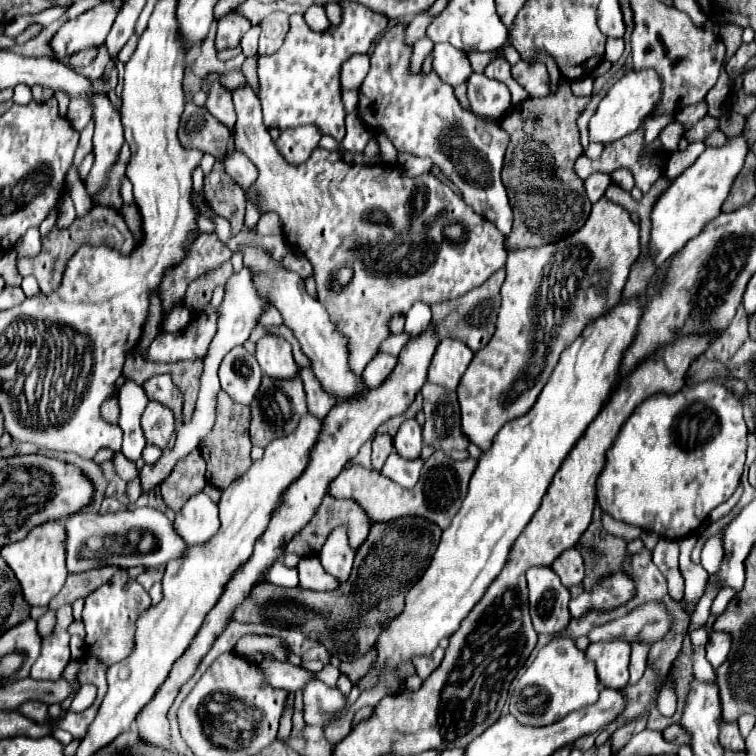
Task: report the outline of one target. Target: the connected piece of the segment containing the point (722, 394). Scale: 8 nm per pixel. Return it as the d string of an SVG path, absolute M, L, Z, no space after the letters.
M718 379L702 381L702 383L696 383L696 385L684 385L682 391L672 393L672 395L658 393L658 395L648 397L626 419L626 423L622 425L616 441L612 443L612 447L606 453L606 465L604 465L604 469L602 469L602 473L598 475L598 481L596 481L598 505L600 505L602 513L608 513L612 519L622 521L622 523L628 523L628 525L634 525L638 529L652 531L652 533L656 533L656 535L660 535L664 539L680 539L680 537L686 537L690 531L698 529L704 523L704 519L710 515L712 509L716 509L724 501L728 501L732 497L732 493L736 491L736 487L740 483L740 477L742 477L744 461L746 461L746 435L748 435L748 429L746 429L746 423L742 419L742 401L732 391L728 391L726 385L720 383Z

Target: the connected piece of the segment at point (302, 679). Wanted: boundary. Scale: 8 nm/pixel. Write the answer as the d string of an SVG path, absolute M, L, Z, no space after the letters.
M264 659L258 663L258 669L270 687L284 689L284 691L298 691L306 681L312 679L310 671L280 661Z

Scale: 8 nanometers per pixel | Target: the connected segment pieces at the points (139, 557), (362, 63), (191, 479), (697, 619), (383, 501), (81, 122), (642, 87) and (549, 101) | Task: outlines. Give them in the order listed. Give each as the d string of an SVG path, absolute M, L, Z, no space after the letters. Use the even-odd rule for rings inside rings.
M138 507L134 511L126 509L126 511L108 513L108 515L76 513L64 521L64 529L66 529L66 539L64 539L66 567L72 573L88 571L88 569L102 565L102 561L106 561L106 555L108 557L114 555L112 557L114 565L118 565L122 569L136 567L136 565L158 567L158 565L166 565L168 561L178 557L178 553L182 553L182 549L186 547L184 541L174 533L172 521L168 521L164 513L150 509L150 507ZM94 539L98 539L102 543L100 549L88 547L90 541L94 541Z
M354 55L346 65L342 65L342 89L354 89L358 91L368 75L368 55Z
M198 449L192 451L186 459L178 461L172 473L160 483L160 493L164 497L164 503L174 511L182 507L188 497L206 487L204 471L206 471L204 457Z
M714 587L710 591L704 593L704 597L700 599L700 603L698 603L696 611L694 611L694 617L692 617L690 631L692 631L692 629L696 629L698 625L706 623L706 619L708 619L708 615L710 615L710 605L712 605L712 601L714 601L714 597L716 597L718 591L718 587Z
M436 451L430 459L426 459L418 485L414 489L402 489L386 481L382 473L374 473L372 469L364 469L360 465L348 465L328 485L328 495L334 499L354 499L372 521L390 521L394 517L420 515L434 521L440 529L446 529L466 497L468 481L474 469L476 469L476 459L454 461L446 457L442 451Z
M72 99L70 101L70 107L68 107L68 121L72 123L72 127L76 131L82 131L84 125L92 119L92 113L90 113L90 105L84 101L84 99Z
M640 69L626 73L612 85L612 89L600 101L594 117L590 119L590 141L606 145L636 131L654 113L660 99L662 99L662 79L654 69Z
M562 79L554 95L548 95L542 99L528 97L518 105L514 105L512 111L508 111L506 117L500 119L500 127L510 135L504 169L502 169L502 183L506 185L508 199L514 211L514 233L510 233L510 237L506 239L508 245L540 247L540 245L556 243L560 239L566 239L566 235L576 233L586 223L592 203L586 195L584 181L574 171L574 163L584 153L580 145L576 121L588 103L590 103L590 97L574 97L570 91L570 83Z

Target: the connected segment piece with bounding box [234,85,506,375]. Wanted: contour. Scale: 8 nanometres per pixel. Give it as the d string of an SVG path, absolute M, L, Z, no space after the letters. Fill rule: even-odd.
M246 85L246 89L238 89L238 93L234 93L234 107L236 107L236 115L238 115L238 121L236 121L236 139L234 139L234 147L238 151L242 151L256 167L258 167L258 179L254 181L254 185L250 185L250 189L246 189L246 199L252 201L260 215L264 213L278 213L278 217L282 219L284 223L284 235L286 235L286 241L294 247L298 247L306 257L308 261L312 261L312 267L314 267L314 279L316 279L316 285L318 285L318 301L322 305L326 305L326 311L330 313L330 319L334 321L334 325L338 327L338 331L342 331L346 337L350 337L350 367L354 367L354 373L362 373L364 367L368 365L368 361L378 353L378 345L390 335L388 333L388 319L392 315L404 315L412 303L416 301L422 301L422 303L438 303L438 301L446 301L446 299L456 299L460 295L464 295L468 289L474 289L478 285L482 285L492 273L496 273L498 269L504 267L506 263L506 243L504 243L504 237L502 233L498 233L498 229L494 227L494 223L486 221L482 215L474 213L470 209L470 205L464 203L464 199L454 193L446 183L440 183L440 179L434 175L434 173L424 173L416 179L410 179L410 177L404 177L400 173L398 167L394 165L386 165L386 163L380 163L380 165L348 165L342 161L342 155L338 151L326 151L326 149L316 149L312 153L312 157L302 163L302 165L292 165L288 163L276 149L270 133L266 131L266 127L262 125L262 107L260 107L260 101L258 97L254 97L252 89ZM450 225L460 225L464 229L464 237L462 239L450 239L446 235L446 229ZM342 269L350 269L350 281L346 281L346 285L342 285Z

